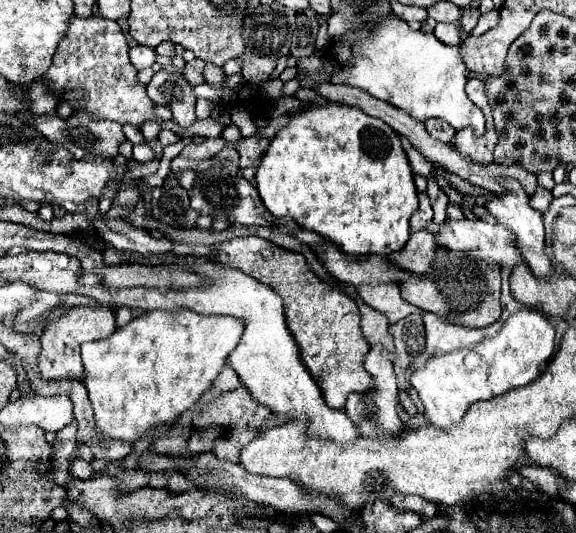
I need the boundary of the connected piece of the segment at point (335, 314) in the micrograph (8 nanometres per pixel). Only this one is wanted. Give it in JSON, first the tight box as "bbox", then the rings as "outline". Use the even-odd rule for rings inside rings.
{"bbox":[212,237,372,409],"outline":[[[236,237],[218,243],[212,259],[226,267],[242,269],[260,283],[272,287],[284,299],[288,329],[292,331],[300,355],[306,361],[304,365],[318,383],[328,407],[342,409],[350,393],[372,389],[372,377],[364,369],[364,357],[370,347],[360,331],[360,311],[356,301],[338,287],[318,279],[302,253],[286,251],[262,237]]]}

